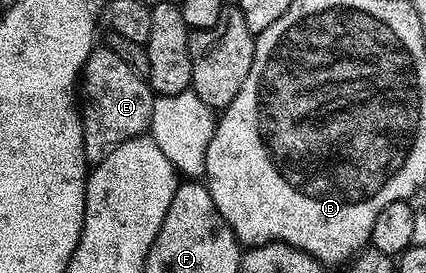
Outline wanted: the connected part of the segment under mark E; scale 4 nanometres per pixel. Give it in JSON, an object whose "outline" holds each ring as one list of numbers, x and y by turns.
{"outline":[[92,48,83,65,77,97,83,118,83,154,88,162,98,163,121,143,144,136,149,130,155,101,151,86,140,73,133,71,129,63,125,63,125,59,121,59,121,55,109,48]]}

